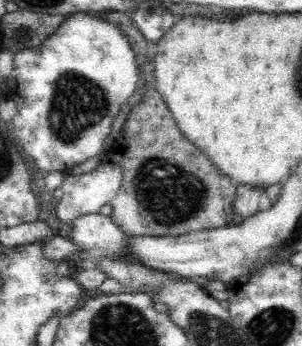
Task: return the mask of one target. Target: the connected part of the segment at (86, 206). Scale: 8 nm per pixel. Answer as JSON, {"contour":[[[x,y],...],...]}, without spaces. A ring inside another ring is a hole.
{"contour":[[[107,163],[99,165],[91,173],[83,173],[83,175],[71,175],[64,179],[62,190],[63,195],[58,200],[57,207],[53,211],[52,223],[58,232],[69,232],[73,221],[81,215],[89,215],[89,213],[99,213],[103,205],[107,205],[120,189],[123,178],[123,168],[117,164]]]}

